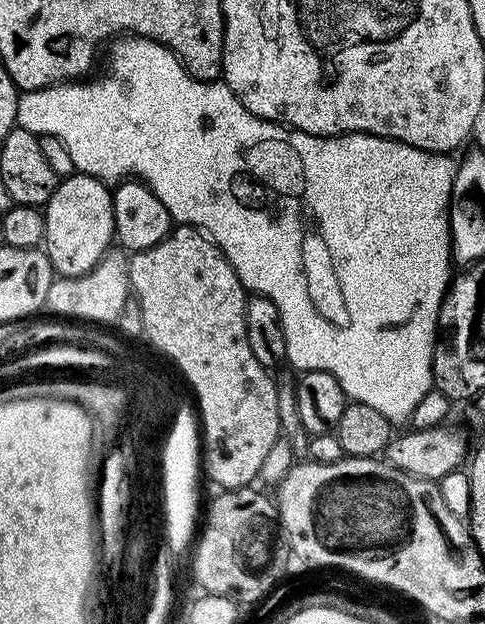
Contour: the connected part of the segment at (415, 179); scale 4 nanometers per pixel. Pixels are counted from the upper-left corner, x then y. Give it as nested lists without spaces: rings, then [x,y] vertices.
[[[135,35],[118,40],[121,41],[109,52],[109,65],[105,68],[105,76],[99,77],[98,80],[66,82],[55,84],[51,88],[40,88],[34,92],[21,92],[17,101],[16,123],[28,130],[28,132],[34,132],[39,138],[42,136],[59,138],[59,142],[63,142],[63,146],[67,146],[67,150],[71,154],[71,162],[75,162],[77,172],[82,176],[93,176],[96,180],[102,182],[110,182],[109,180],[120,182],[126,178],[133,177],[140,180],[142,184],[148,184],[151,191],[155,194],[155,198],[159,198],[159,202],[163,202],[163,206],[167,206],[169,217],[174,222],[181,226],[199,228],[208,235],[220,252],[231,262],[235,274],[241,279],[242,284],[245,285],[250,293],[271,298],[271,302],[275,302],[275,306],[279,306],[279,318],[283,326],[283,334],[287,338],[285,358],[290,365],[293,363],[297,367],[296,371],[298,373],[323,370],[327,374],[331,374],[335,378],[335,382],[339,382],[339,386],[344,390],[346,397],[350,401],[366,404],[375,410],[379,410],[379,414],[383,414],[383,418],[387,418],[389,423],[394,426],[400,426],[401,423],[404,425],[408,421],[409,415],[415,410],[415,406],[419,406],[419,400],[423,398],[423,394],[427,394],[433,388],[433,350],[439,335],[437,316],[441,313],[441,302],[444,300],[446,291],[451,283],[449,268],[451,269],[453,264],[451,234],[449,233],[449,199],[451,198],[451,182],[453,181],[453,173],[455,171],[454,161],[449,161],[452,159],[448,155],[439,152],[428,152],[398,140],[389,140],[386,136],[367,136],[364,132],[350,132],[347,136],[312,136],[306,132],[298,132],[295,138],[293,138],[297,140],[289,140],[289,136],[291,137],[290,129],[279,124],[272,124],[269,120],[264,120],[255,114],[251,114],[251,110],[247,110],[247,106],[243,106],[243,102],[239,102],[237,95],[225,83],[206,82],[198,80],[196,76],[190,76],[184,64],[181,63],[181,59],[169,48],[166,48],[165,45],[156,44],[153,40],[146,40]]]

